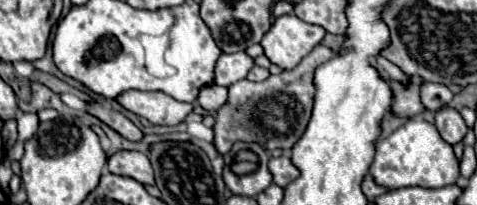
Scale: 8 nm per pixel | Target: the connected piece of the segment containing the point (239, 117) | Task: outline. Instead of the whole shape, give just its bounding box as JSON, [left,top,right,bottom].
[215,45,339,155]

